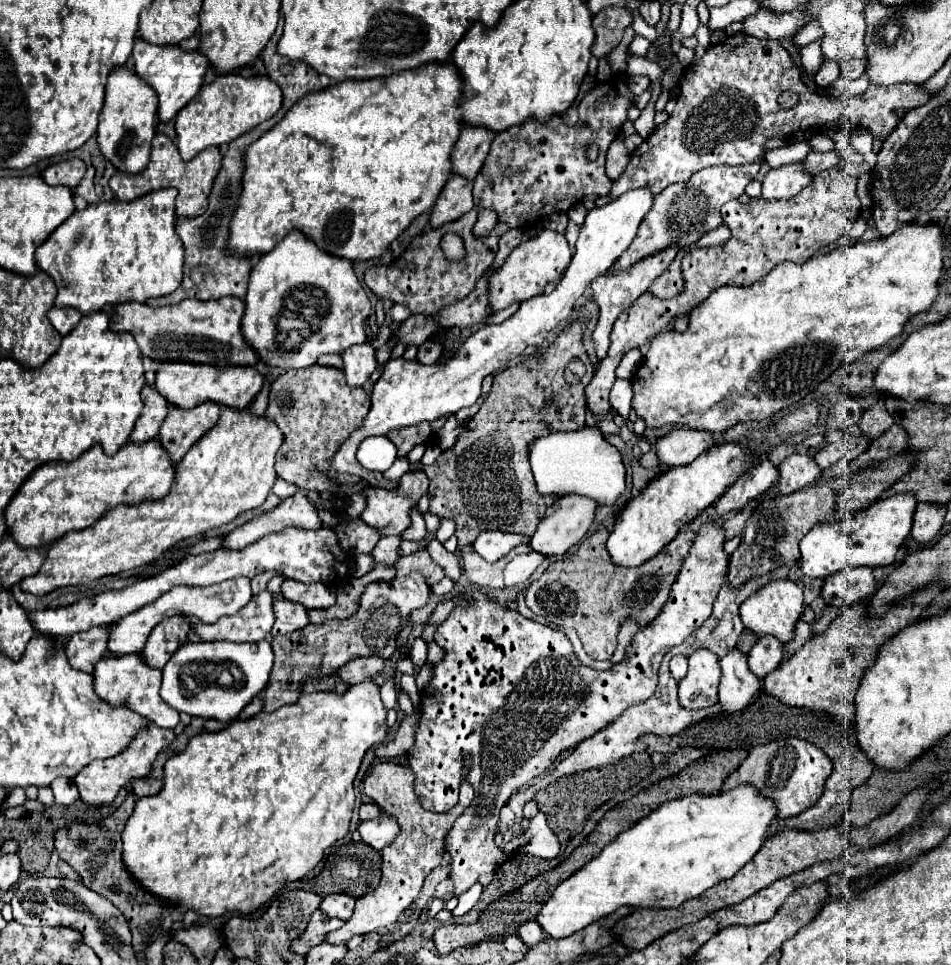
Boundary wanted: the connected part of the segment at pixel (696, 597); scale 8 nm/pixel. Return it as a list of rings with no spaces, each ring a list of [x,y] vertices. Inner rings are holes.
[[[707,523],[701,527],[691,553],[685,559],[677,581],[673,583],[667,605],[661,609],[653,623],[635,633],[623,661],[613,665],[609,671],[583,667],[577,663],[573,647],[563,631],[551,629],[533,619],[525,619],[517,611],[509,611],[491,601],[481,591],[467,591],[465,595],[473,599],[473,605],[457,607],[447,617],[447,621],[439,625],[435,643],[443,647],[445,661],[433,667],[433,679],[421,693],[423,717],[417,729],[417,743],[413,751],[407,753],[407,759],[409,767],[415,773],[415,795],[419,797],[419,803],[427,807],[427,811],[447,811],[455,805],[455,797],[463,781],[455,779],[455,775],[465,777],[475,789],[477,797],[463,813],[463,817],[459,817],[451,827],[445,843],[445,847],[451,851],[451,879],[455,895],[469,889],[479,879],[479,875],[495,871],[499,863],[505,861],[505,853],[495,845],[493,839],[499,811],[511,793],[521,789],[533,777],[541,775],[559,757],[561,751],[571,749],[583,739],[595,735],[611,721],[615,721],[629,705],[645,701],[655,693],[657,671],[663,655],[673,645],[683,643],[687,635],[701,627],[711,615],[715,595],[719,593],[729,563],[729,557],[723,553],[723,543],[725,535],[721,525]],[[465,757],[469,757],[467,773],[463,773]]]

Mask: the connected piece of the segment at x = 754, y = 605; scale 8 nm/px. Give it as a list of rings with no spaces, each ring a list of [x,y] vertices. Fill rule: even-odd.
[[[775,579],[775,581],[769,581],[765,587],[761,587],[757,593],[753,593],[747,601],[743,601],[739,607],[739,615],[743,625],[753,633],[757,633],[757,637],[773,635],[783,643],[787,643],[793,639],[795,623],[803,613],[803,603],[805,603],[805,597],[797,583],[793,583],[791,579]]]

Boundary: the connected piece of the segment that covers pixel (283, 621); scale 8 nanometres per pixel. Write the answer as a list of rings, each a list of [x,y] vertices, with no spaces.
[[[277,597],[273,601],[273,611],[275,611],[275,625],[271,629],[273,635],[287,635],[297,629],[303,629],[309,623],[307,609],[283,597]]]

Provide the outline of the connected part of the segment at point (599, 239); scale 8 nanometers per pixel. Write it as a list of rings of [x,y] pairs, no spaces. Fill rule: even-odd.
[[[645,185],[641,189],[631,189],[615,201],[597,207],[587,213],[585,223],[581,227],[575,255],[571,265],[567,267],[563,279],[549,295],[537,295],[521,303],[519,311],[503,321],[501,325],[487,325],[479,331],[471,333],[467,341],[459,347],[459,351],[445,361],[445,365],[421,365],[415,361],[393,359],[387,363],[385,373],[373,385],[371,393],[371,409],[359,429],[355,429],[335,451],[331,457],[331,469],[337,473],[363,475],[363,467],[357,461],[355,453],[363,439],[371,435],[387,435],[389,431],[417,425],[421,421],[433,421],[439,415],[457,413],[463,407],[471,407],[481,395],[481,381],[503,369],[511,359],[519,357],[529,345],[541,345],[549,331],[559,327],[573,311],[575,301],[583,295],[585,287],[599,275],[605,275],[611,263],[631,245],[641,225],[641,219],[653,207],[651,187]]]

